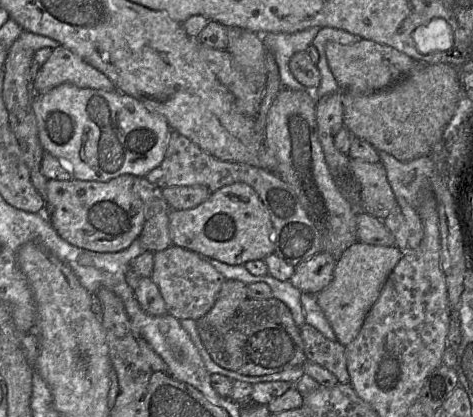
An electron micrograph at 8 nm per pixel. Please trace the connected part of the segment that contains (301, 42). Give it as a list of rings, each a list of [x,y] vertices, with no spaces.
[[[315,26],[294,33],[262,35],[266,49],[272,53],[278,66],[283,88],[307,91],[314,98],[317,89],[307,89],[299,83],[290,70],[289,62],[295,53],[305,51],[312,44],[320,29],[321,27]]]

